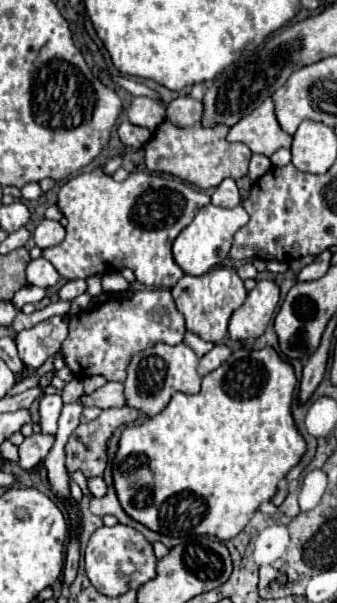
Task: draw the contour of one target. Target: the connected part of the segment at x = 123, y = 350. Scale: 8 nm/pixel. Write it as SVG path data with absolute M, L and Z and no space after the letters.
M144 289L130 299L112 299L100 307L80 311L70 319L68 337L60 351L66 367L78 377L102 375L108 381L124 381L130 359L156 343L178 345L186 333L184 317L178 313L168 289Z

